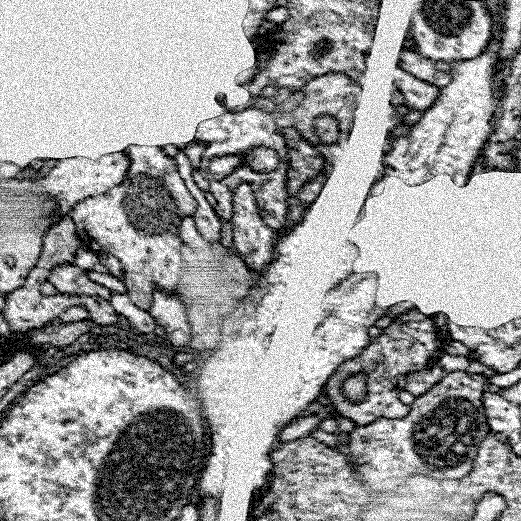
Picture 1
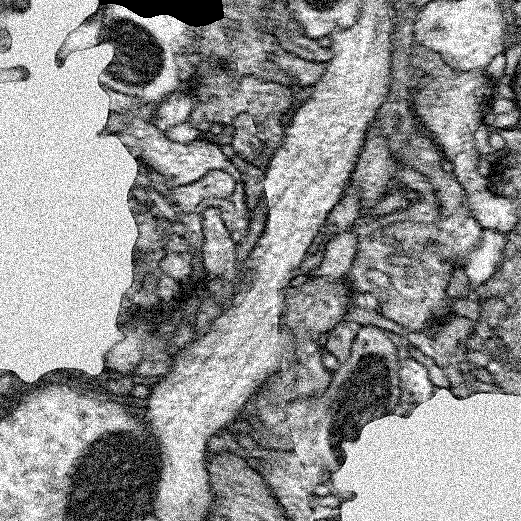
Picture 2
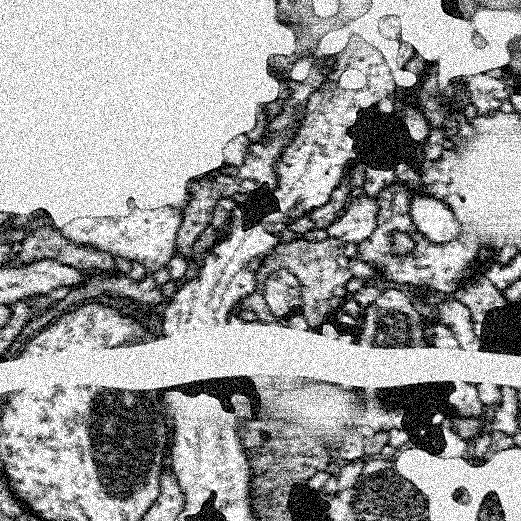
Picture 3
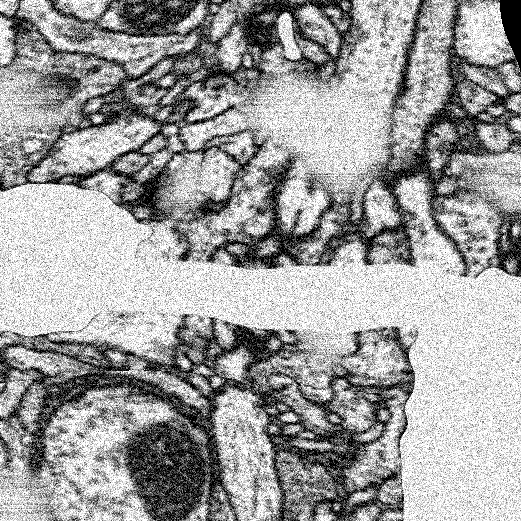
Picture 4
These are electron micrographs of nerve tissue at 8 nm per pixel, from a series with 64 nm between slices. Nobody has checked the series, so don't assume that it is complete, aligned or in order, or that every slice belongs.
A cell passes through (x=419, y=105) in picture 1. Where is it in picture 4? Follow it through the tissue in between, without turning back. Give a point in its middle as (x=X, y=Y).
(x=314, y=25)

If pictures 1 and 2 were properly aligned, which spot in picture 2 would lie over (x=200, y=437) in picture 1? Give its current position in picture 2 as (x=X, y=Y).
(x=155, y=450)

